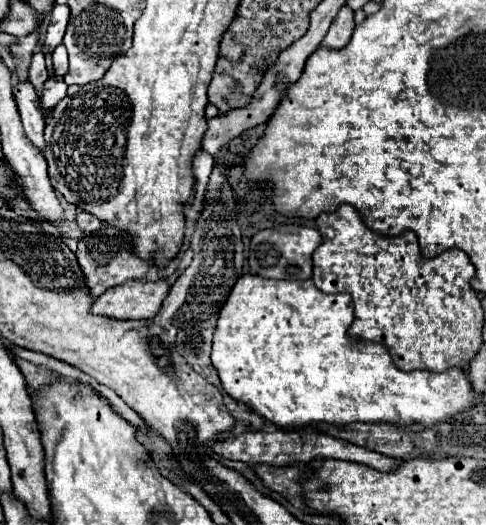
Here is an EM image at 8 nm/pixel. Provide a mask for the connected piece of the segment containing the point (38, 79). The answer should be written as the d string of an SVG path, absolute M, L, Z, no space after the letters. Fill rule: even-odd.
M34 53L32 57L32 65L30 65L30 83L36 89L36 95L40 97L42 85L48 79L48 71L46 71L46 63L44 63L44 55L42 53Z

